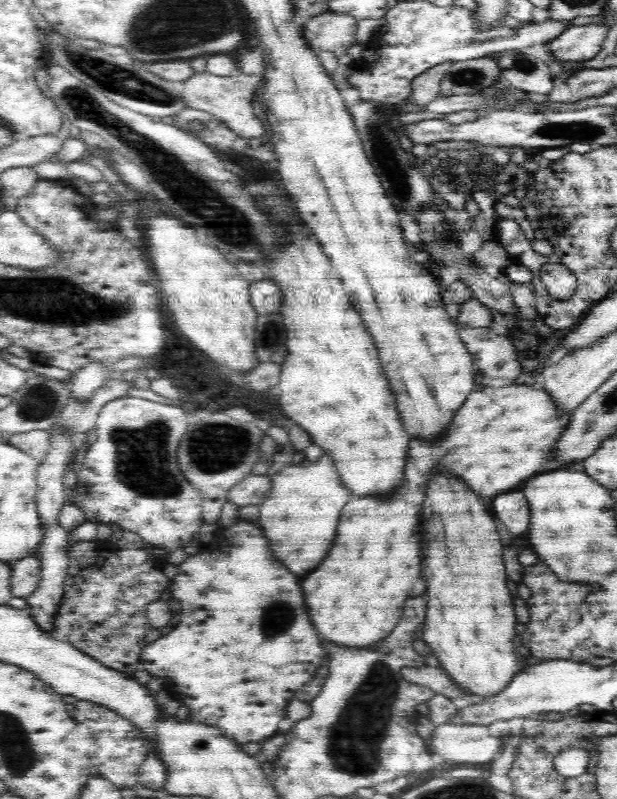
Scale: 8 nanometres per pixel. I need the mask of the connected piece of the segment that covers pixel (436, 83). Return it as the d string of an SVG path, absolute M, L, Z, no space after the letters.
M442 62L412 80L411 96L408 98L418 106L426 106L426 103L440 97L440 82L446 76L453 62Z

